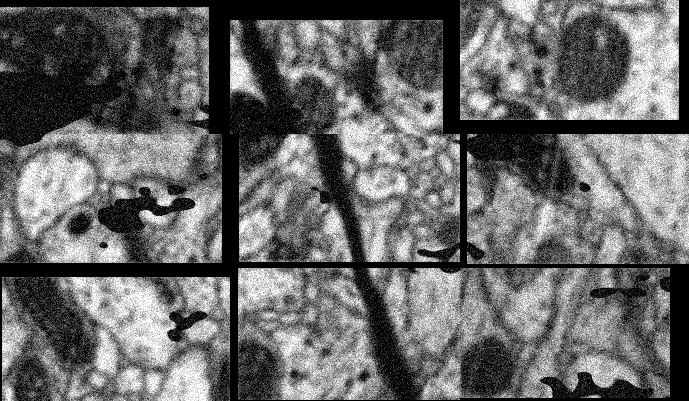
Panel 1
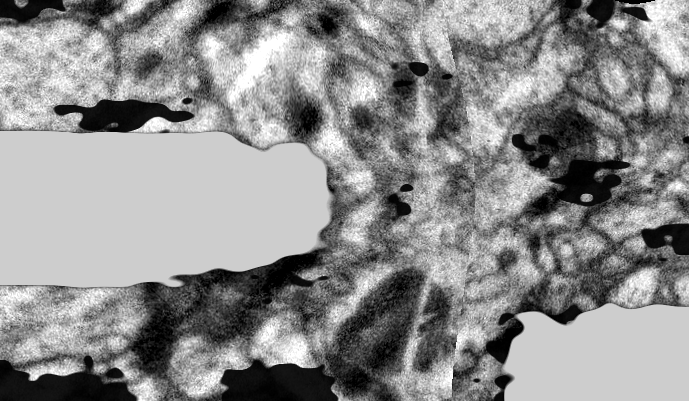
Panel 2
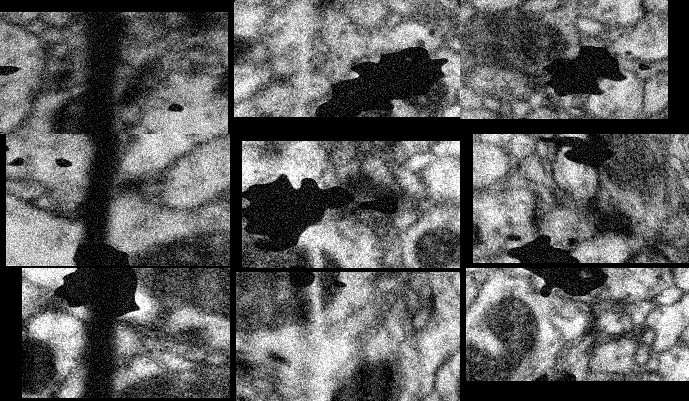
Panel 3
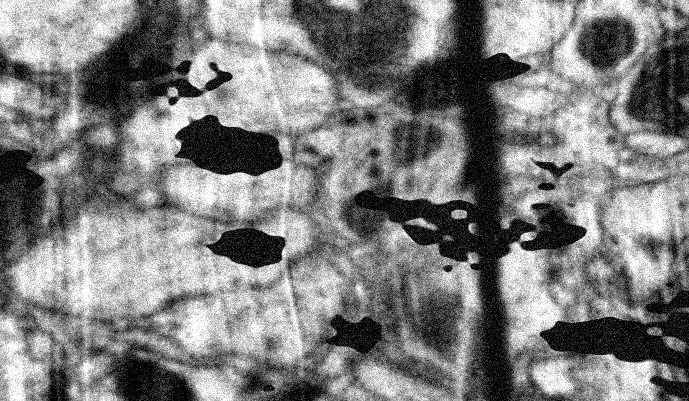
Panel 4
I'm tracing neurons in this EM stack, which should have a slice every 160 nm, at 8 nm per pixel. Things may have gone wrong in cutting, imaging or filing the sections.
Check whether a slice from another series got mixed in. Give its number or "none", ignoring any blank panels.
1

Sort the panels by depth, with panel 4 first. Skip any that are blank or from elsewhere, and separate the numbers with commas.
4, 2, 3

